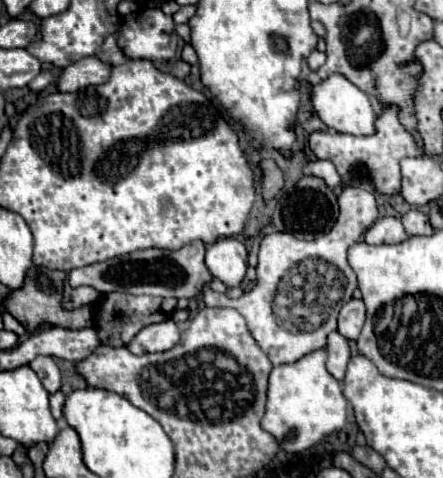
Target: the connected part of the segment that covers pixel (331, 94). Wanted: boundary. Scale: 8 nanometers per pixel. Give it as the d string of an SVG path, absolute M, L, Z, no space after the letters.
M331 75L313 87L313 107L319 119L337 133L349 133L349 135L373 135L375 133L377 117L375 117L375 111L367 93L363 93L343 75Z

